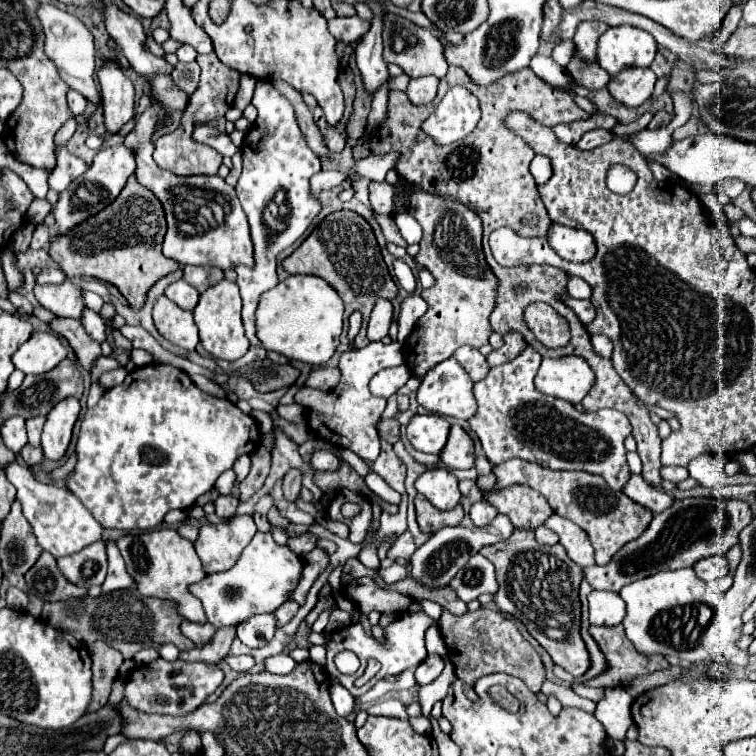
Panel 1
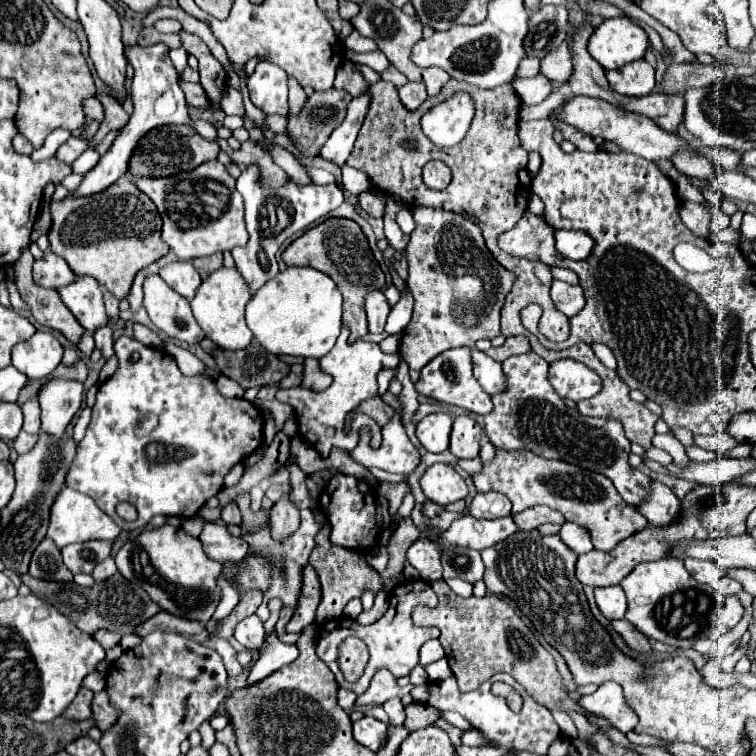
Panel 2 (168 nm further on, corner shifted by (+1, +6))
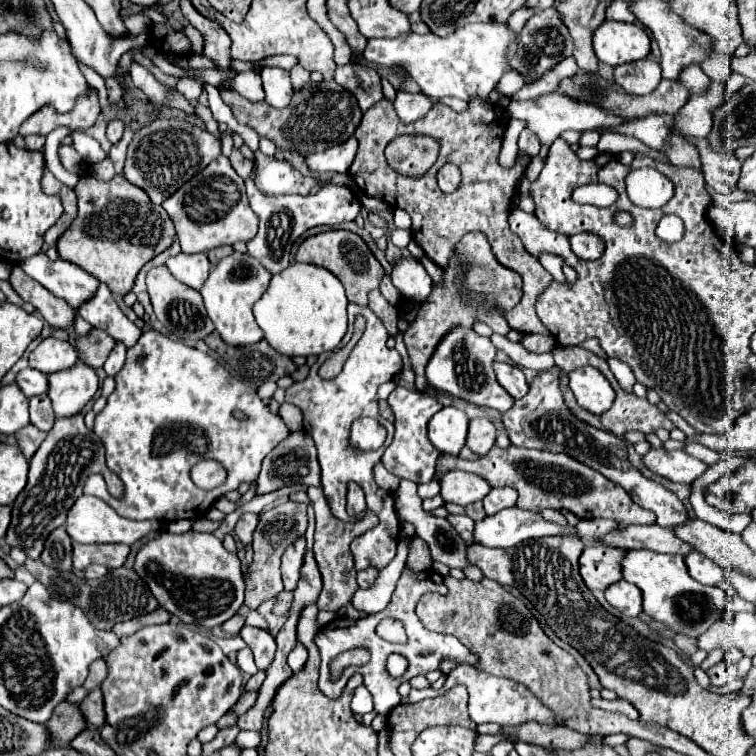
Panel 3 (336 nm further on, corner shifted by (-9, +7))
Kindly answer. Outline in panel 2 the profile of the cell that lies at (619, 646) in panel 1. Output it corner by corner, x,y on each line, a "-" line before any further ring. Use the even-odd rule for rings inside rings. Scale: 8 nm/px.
614,620
612,622
614,628
618,630
618,634
626,640
626,644
632,648
632,650
638,650
638,652
650,652
650,644
648,644
648,638
638,632
628,620

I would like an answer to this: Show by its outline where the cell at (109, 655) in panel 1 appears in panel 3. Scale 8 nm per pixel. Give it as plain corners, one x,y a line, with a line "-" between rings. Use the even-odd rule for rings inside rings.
62,703
54,709
52,719
46,723
52,733
52,745
72,741
80,731
86,729
86,719
82,717
82,709
78,703

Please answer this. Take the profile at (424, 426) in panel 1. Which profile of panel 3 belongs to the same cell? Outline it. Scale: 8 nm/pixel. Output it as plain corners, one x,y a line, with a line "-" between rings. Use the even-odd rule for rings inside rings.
456,407
440,409
428,423
428,439
440,453
458,455
466,441
468,417

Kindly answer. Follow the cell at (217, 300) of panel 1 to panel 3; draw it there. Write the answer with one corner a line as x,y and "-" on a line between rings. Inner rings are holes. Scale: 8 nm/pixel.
232,253
230,257
224,257
218,267
212,269
210,277
200,289
200,295
204,297
208,317
228,345
252,345
262,339
262,329
252,315
252,305
268,289
270,277
272,275
248,253

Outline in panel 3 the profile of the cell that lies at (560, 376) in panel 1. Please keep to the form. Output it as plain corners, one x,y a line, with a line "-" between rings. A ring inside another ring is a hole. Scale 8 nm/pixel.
594,367
574,369
568,373
568,379
570,389
580,407
588,409
594,415
600,415
612,407
616,393
610,387
608,379
602,373
598,373
598,369

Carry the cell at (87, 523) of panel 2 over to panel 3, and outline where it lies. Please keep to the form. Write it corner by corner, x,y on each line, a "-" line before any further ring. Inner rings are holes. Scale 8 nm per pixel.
82,495
76,499
72,509
68,511
68,519
66,519
64,527
74,543
124,543
124,545
132,545
134,541
142,539
144,535
150,535
156,529
160,529
160,523
158,521
124,519
102,499
92,497
92,495

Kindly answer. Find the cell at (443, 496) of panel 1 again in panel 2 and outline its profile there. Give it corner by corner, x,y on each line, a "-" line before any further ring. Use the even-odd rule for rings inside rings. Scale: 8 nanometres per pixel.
434,464
426,470
420,480
420,486
428,500
436,504
450,504
464,500
468,496
468,486
462,476
448,464

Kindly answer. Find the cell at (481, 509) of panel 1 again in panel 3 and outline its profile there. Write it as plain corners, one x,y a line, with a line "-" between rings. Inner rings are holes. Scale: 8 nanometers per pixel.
510,487
492,489
484,497
484,511
486,511
486,515
496,515
502,509
514,507
516,505
516,499
518,499
518,493
514,489
510,489

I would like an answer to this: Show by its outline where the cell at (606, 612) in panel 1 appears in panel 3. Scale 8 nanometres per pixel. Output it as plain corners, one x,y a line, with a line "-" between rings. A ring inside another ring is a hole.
618,581
606,589
606,601
626,617
638,617
642,613
642,593
636,585

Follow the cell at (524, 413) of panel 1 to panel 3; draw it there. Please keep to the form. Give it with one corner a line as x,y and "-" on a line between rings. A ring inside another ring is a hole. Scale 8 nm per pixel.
556,365
540,371
534,381
530,383
530,391
514,401
512,409
508,409
502,415
502,423
508,431
508,437
512,441
512,445
516,447
530,447
530,449
544,449
544,451
552,451
552,453
566,453
574,459
578,459
580,463
586,463
588,467
600,471
606,479
610,479
612,483
620,485
626,489
626,493
632,497
632,501
636,505
640,505
642,509
654,511
658,517
658,525
660,527
676,527
680,523
684,523
688,519
686,507
684,503
664,485
646,479
630,461
628,461
628,451
626,451
626,443
622,439
618,439
614,433
604,431
604,429
596,429
592,425
588,425
586,421
580,421
564,403
564,395
560,389
560,379
562,373

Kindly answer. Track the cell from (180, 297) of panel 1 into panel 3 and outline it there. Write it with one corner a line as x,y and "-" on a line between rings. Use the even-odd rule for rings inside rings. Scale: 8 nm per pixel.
180,253
176,257
170,257
166,261
166,267
170,269
170,273
182,281
184,285
200,291
206,277
210,275
210,263
208,263
208,257
204,253
198,253
198,255
186,255
186,253

